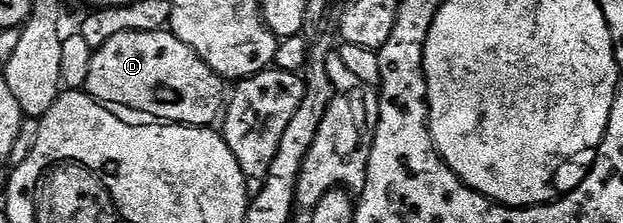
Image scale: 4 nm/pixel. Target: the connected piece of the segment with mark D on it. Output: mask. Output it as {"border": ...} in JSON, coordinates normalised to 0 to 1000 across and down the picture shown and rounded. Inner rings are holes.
{"border":[[[262,130],[178,161],[172,197],[149,229],[146,323],[140,323],[133,404],[164,466],[204,475],[265,556],[340,570],[356,525],[364,457],[361,386],[313,229]]]}

